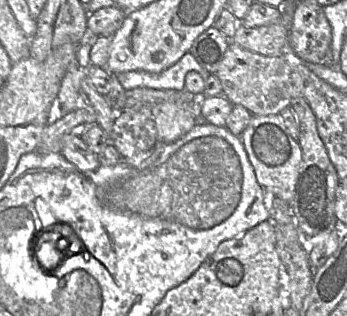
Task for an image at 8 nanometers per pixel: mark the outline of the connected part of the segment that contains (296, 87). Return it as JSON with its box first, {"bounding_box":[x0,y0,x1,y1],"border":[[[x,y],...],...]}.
{"bounding_box":[214,40,304,115],"border":[[[229,40],[228,48],[214,74],[218,77],[222,85],[222,95],[233,105],[246,108],[252,115],[277,115],[283,109],[291,107],[292,100],[302,96],[303,84],[296,65],[304,64],[298,57],[285,51],[279,55],[262,55],[244,49],[233,41]]]}

